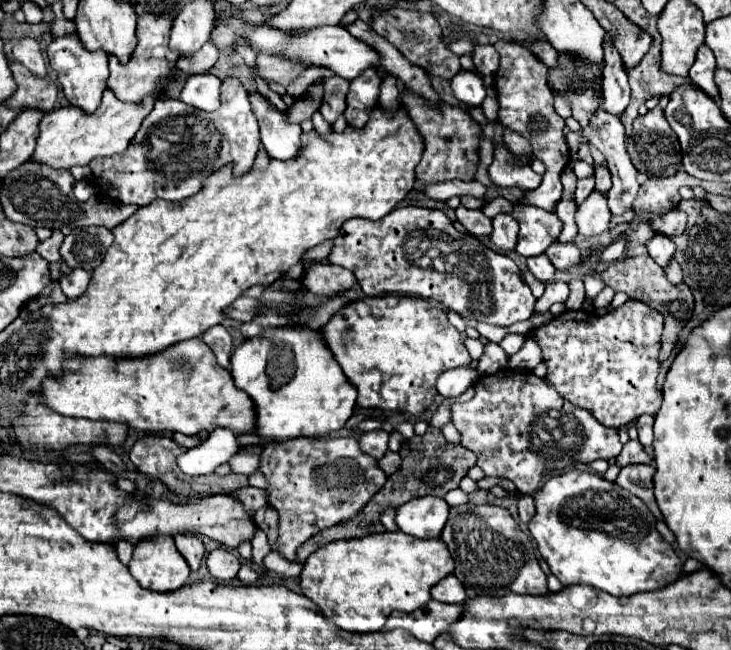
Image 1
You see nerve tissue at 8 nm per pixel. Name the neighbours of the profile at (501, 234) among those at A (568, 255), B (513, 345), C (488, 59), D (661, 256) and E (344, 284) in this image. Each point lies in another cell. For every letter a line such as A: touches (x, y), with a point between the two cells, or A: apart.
A: apart
B: apart
C: apart
D: apart
E: apart

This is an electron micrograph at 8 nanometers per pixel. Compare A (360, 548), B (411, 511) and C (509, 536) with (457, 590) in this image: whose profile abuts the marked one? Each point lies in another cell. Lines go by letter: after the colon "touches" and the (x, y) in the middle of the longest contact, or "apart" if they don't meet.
A: touches (437, 583)
B: apart
C: touches (462, 583)

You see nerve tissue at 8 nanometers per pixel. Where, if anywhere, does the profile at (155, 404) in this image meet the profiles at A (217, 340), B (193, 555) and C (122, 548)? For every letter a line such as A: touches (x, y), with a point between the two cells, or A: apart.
A: touches (213, 353)
B: apart
C: apart

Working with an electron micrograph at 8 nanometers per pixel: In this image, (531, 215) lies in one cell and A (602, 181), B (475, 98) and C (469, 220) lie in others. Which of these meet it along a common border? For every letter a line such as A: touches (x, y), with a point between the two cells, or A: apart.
A: apart
B: apart
C: apart

